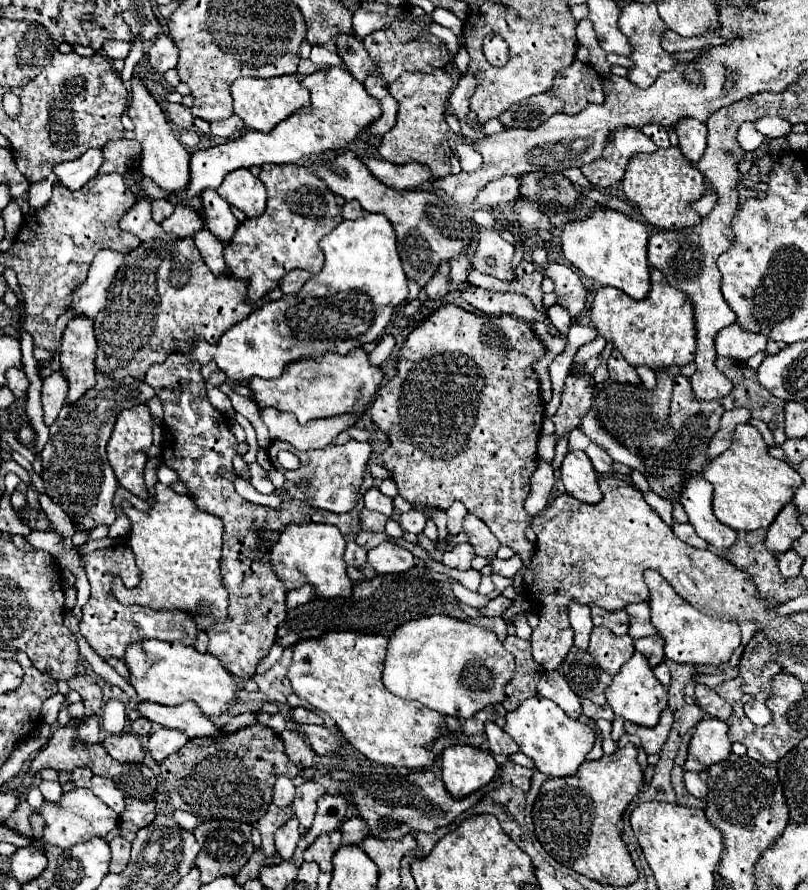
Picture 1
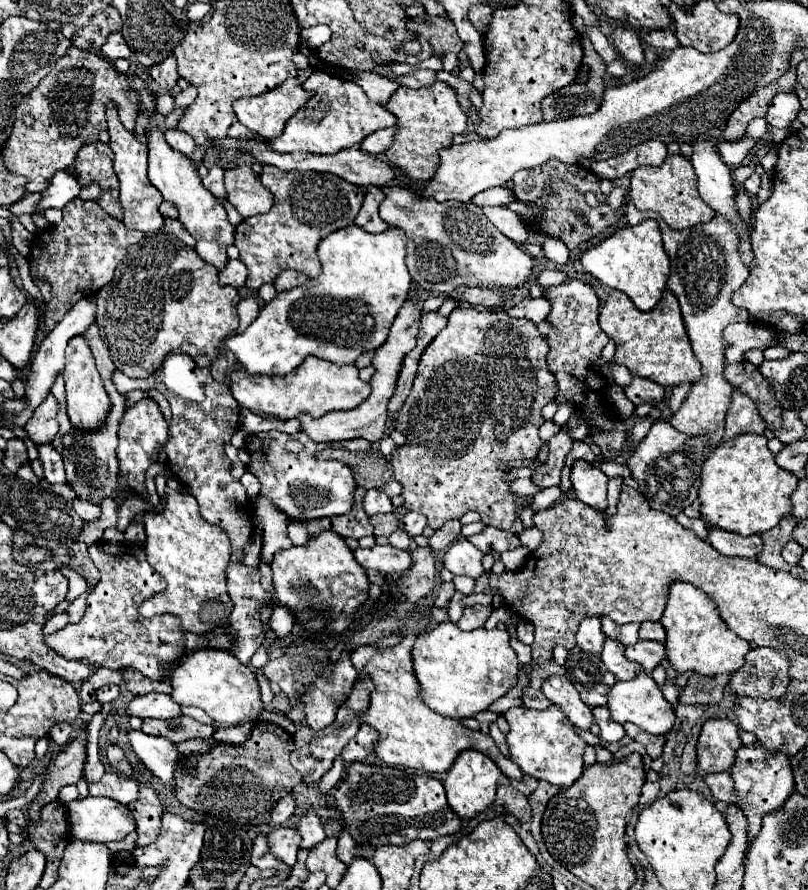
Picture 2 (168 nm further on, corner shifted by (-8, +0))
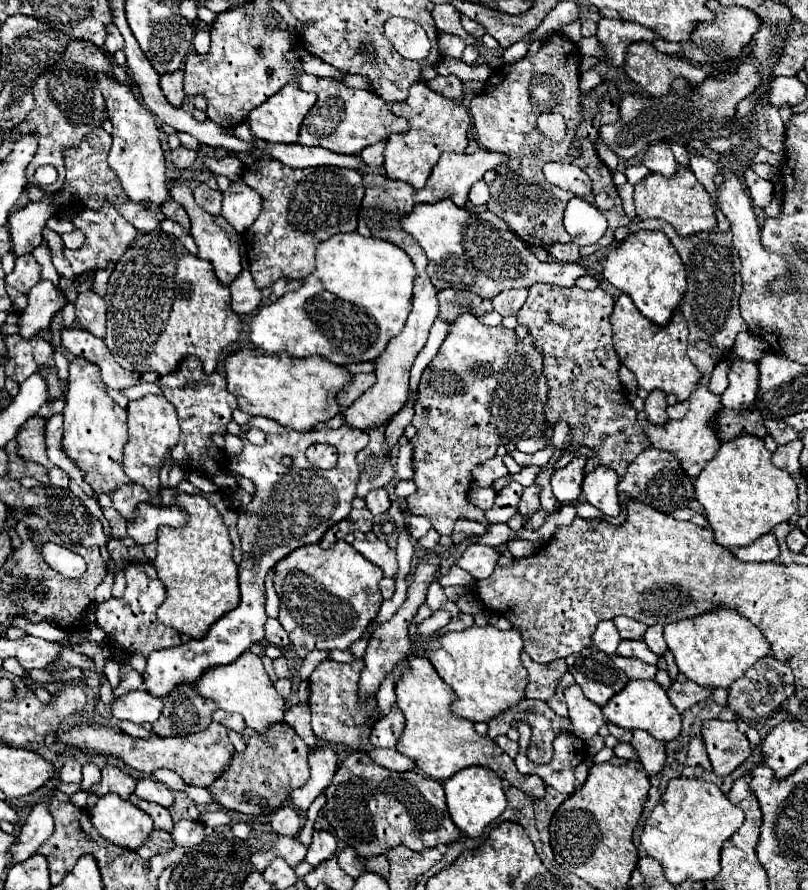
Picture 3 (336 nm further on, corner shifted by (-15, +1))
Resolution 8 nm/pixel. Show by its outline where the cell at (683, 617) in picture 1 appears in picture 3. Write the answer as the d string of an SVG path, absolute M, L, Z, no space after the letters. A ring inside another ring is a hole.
M728 608L666 624L664 640L674 654L680 672L702 688L730 688L730 684L742 678L756 660L770 654L770 644L762 632L750 620L738 616L736 610Z

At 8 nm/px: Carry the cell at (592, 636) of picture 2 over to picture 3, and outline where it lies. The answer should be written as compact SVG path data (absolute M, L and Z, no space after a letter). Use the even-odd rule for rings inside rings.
M602 620L602 622L598 624L592 640L594 640L594 644L596 644L602 652L614 654L622 638L620 638L618 628L616 628L616 624L614 624L612 620Z

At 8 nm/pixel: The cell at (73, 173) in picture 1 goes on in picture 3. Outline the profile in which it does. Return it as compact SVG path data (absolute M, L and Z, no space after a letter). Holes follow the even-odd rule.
M46 194L40 202L28 204L24 210L14 210L8 216L10 224L10 242L16 256L30 254L42 240L42 228L46 220L56 212L54 196Z

